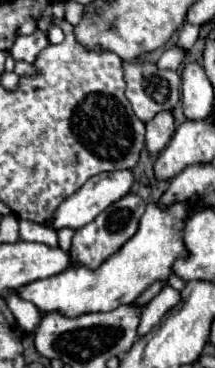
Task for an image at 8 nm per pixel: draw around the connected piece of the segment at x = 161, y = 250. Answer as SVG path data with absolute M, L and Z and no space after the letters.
M147 204L147 210L141 218L139 230L137 234L127 240L115 254L111 254L103 264L99 264L97 268L87 268L87 266L71 266L51 278L45 280L35 280L29 282L25 286L21 286L17 290L17 294L23 300L29 300L31 304L37 306L37 310L41 314L49 314L49 312L59 312L67 318L77 318L81 314L89 314L89 312L109 312L115 310L123 304L133 304L135 298L151 284L155 282L155 278L169 278L171 276L171 266L175 262L175 258L187 256L185 246L183 246L183 226L187 222L187 206L171 206L171 210L163 210L157 204Z

